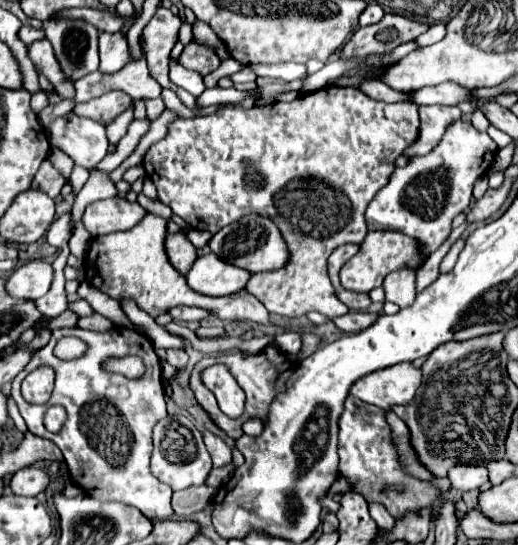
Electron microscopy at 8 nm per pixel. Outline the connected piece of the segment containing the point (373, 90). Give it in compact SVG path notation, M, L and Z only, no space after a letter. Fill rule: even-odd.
M365 80L365 82L359 86L359 90L365 92L369 98L375 98L375 100L385 100L385 102L407 100L407 94L389 88L389 86L387 86L385 82L381 82L381 80Z

